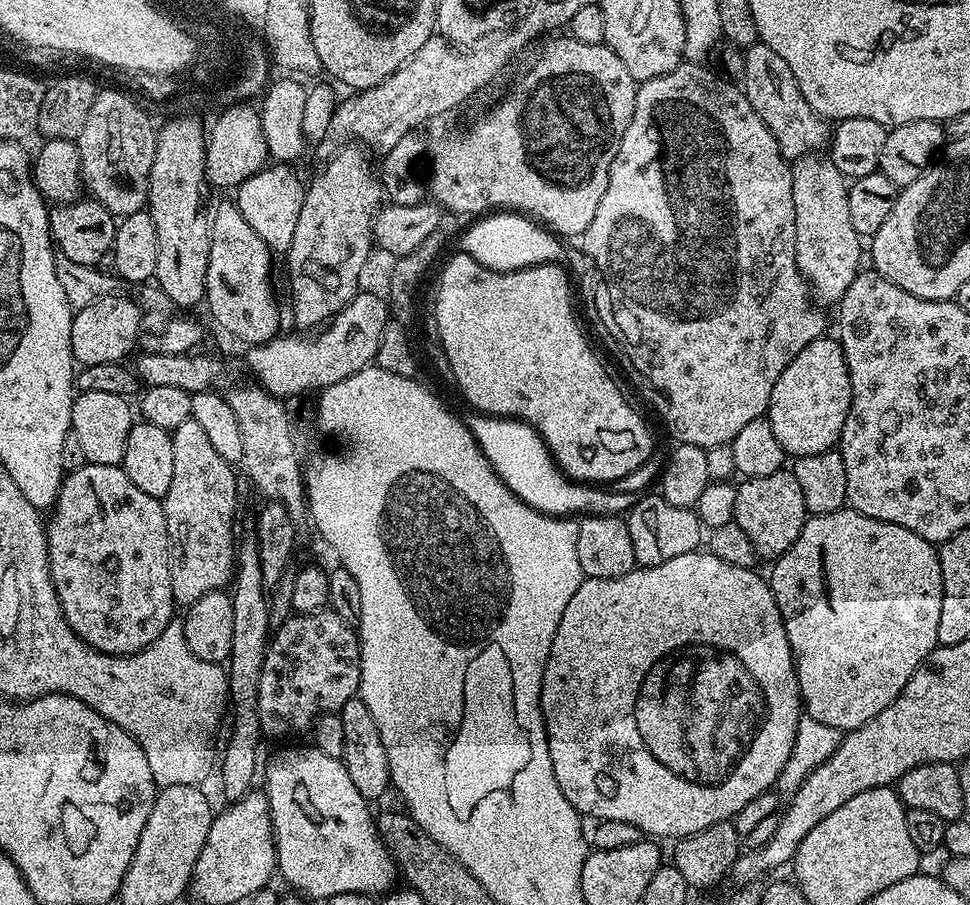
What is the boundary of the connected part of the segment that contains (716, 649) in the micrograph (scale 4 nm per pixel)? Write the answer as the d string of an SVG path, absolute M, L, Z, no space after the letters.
M697 550L690 554L682 554L682 558L670 558L670 562L662 562L658 566L649 568L637 566L630 574L622 574L622 578L585 578L578 586L578 590L574 590L574 598L570 598L566 610L562 610L562 622L558 622L558 630L554 634L554 642L550 646L550 654L542 674L540 709L544 715L544 729L548 735L550 766L554 766L554 778L558 778L558 786L562 794L566 794L570 806L574 806L574 810L578 810L581 817L596 816L597 821L630 822L630 826L638 826L641 834L648 838L693 836L718 822L732 820L738 814L738 810L746 806L746 802L758 798L758 794L769 791L775 785L778 774L782 774L782 766L786 766L786 758L790 758L790 750L794 750L794 734L798 730L798 722L802 715L802 701L796 677L796 664L792 661L792 647L786 638L786 630L778 606L774 602L772 585L765 577L763 580L758 573L759 571L750 568L730 566L730 562L722 562L722 558L712 555L707 550Z

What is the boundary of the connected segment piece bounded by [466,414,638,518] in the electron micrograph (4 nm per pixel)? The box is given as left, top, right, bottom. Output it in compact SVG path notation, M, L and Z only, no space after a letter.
M472 414L472 417L467 417L466 423L468 428L472 432L473 438L476 439L480 444L480 448L486 454L486 458L492 463L494 466L494 470L500 477L502 478L502 482L508 487L509 490L512 491L520 500L525 500L531 508L537 508L539 512L543 512L549 516L559 516L561 518L567 517L569 514L576 514L572 512L580 512L579 514L587 514L589 516L618 516L624 513L627 513L628 509L632 507L633 504L636 503L638 496L637 493L632 492L615 492L615 487L612 486L593 486L588 482L577 482L567 476L564 475L563 472L560 471L557 463L552 458L551 452L549 452L548 448L544 445L544 439L536 433L536 429L528 427L527 424L515 419L515 418L497 418L491 414Z

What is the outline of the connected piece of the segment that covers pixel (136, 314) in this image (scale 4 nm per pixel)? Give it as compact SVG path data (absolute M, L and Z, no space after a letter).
M121 294L103 296L98 302L79 309L79 311L73 315L70 342L72 343L72 359L77 365L98 366L99 364L115 364L123 361L125 359L124 355L126 355L135 344L137 347L138 341L142 336L142 331L140 332L140 312L142 313L142 308L137 301L136 305L130 297L120 295Z

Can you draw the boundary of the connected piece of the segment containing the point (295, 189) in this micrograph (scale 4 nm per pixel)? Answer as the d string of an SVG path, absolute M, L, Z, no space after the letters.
M276 162L271 166L265 166L260 171L246 178L235 189L234 203L236 208L250 222L254 234L266 242L273 253L287 253L290 242L294 242L294 230L298 223L298 214L302 214L302 202L304 201L305 181L300 181L300 176L295 172L295 167L284 162Z

